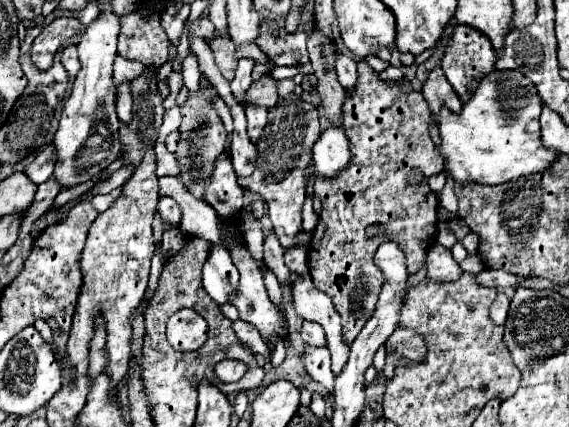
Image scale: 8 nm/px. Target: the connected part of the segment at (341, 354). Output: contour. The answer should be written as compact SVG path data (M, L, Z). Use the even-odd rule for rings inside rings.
M298 278L292 286L292 294L294 294L294 308L298 316L302 316L304 320L318 322L326 330L326 338L328 338L326 346L332 354L332 370L334 374L338 374L348 360L350 346L342 338L340 316L330 296L316 290L310 278Z

